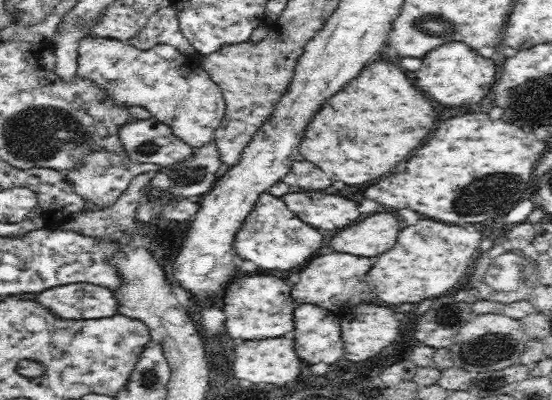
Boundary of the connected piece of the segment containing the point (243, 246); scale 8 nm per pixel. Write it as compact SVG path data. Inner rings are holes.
M269 191L261 193L254 209L247 215L246 221L242 222L242 229L238 229L234 239L234 251L242 259L254 261L258 267L264 269L294 269L302 263L306 263L316 249L322 245L322 235L312 227L300 221L286 203L272 195Z

